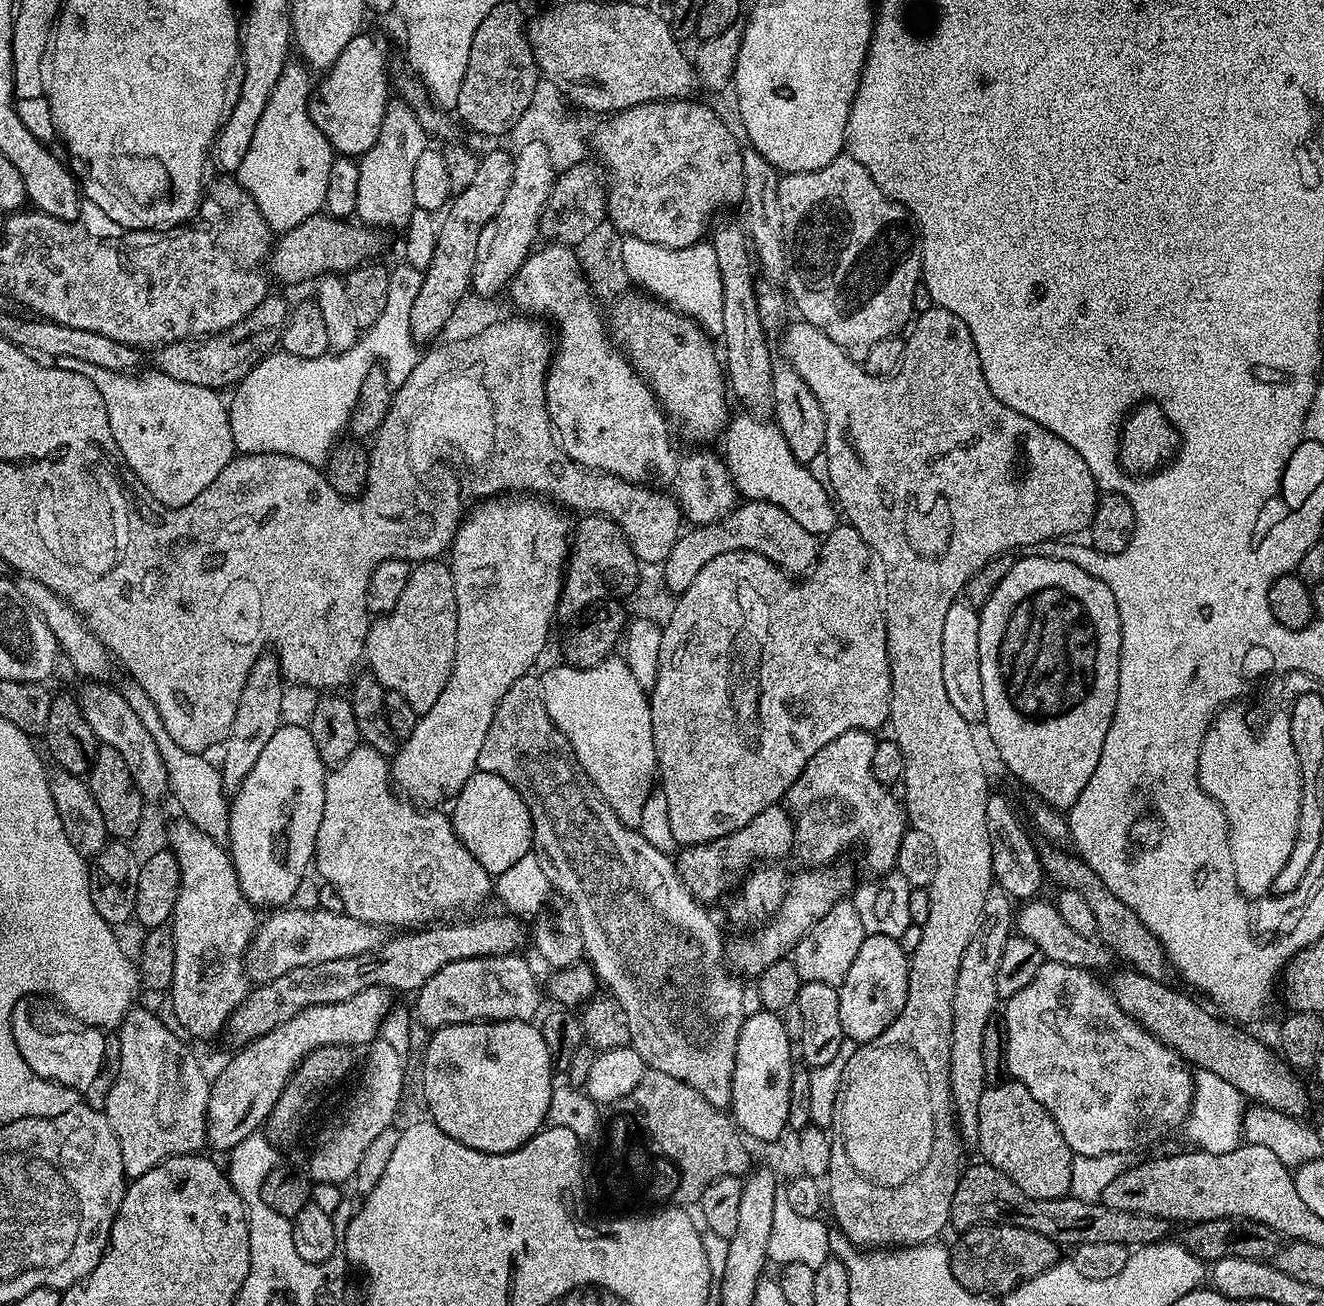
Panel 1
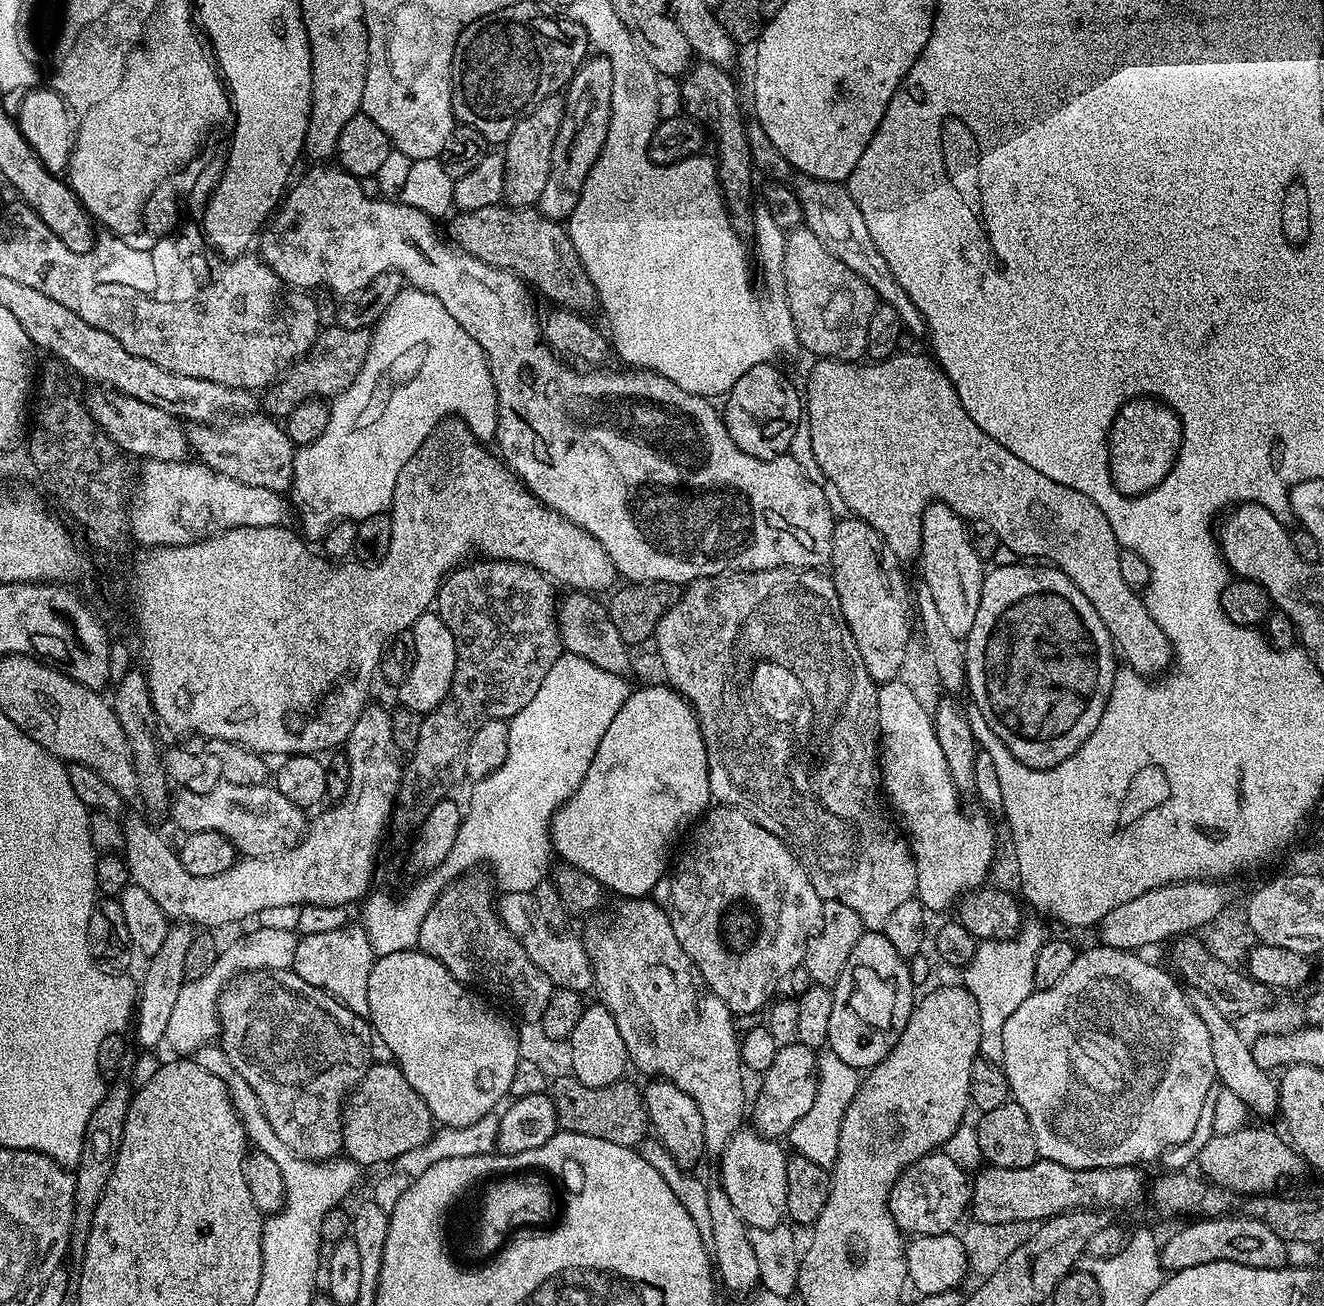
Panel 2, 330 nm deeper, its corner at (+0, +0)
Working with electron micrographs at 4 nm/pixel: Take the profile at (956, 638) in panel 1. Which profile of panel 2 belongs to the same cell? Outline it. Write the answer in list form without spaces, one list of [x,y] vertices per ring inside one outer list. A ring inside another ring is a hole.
[[[929,504],[922,518],[922,543],[918,557],[919,563],[924,563],[923,587],[934,594],[934,602],[950,634],[961,638],[966,638],[974,626],[986,575],[985,565],[972,545],[972,536],[964,527],[965,521],[948,505]]]

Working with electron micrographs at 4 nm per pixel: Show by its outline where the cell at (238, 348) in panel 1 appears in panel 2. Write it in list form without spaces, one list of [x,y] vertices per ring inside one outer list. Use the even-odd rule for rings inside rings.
[[[339,326],[325,327],[316,336],[312,349],[305,356],[293,363],[287,372],[281,375],[275,384],[263,393],[263,408],[273,418],[285,418],[308,400],[317,398],[335,398],[347,390],[350,382],[358,378],[358,370],[362,370],[362,362],[366,362],[366,354],[370,350],[372,334],[369,329],[346,330]]]

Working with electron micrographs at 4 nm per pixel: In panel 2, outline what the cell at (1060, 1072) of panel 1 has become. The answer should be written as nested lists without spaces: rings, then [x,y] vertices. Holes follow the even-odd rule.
[[[1095,947],[1088,948],[1085,952],[1084,949],[1077,951],[1074,963],[1066,969],[1062,978],[1058,978],[1058,982],[1054,982],[1054,986],[1030,993],[1014,1014],[1007,1018],[1002,1031],[1002,1067],[1008,1079],[1011,1099],[1020,1104],[1030,1118],[1039,1159],[1053,1160],[1071,1168],[1145,1166],[1151,1160],[1159,1161],[1168,1149],[1184,1145],[1198,1126],[1206,1094],[1209,1093],[1210,1086],[1217,1083],[1214,1054],[1210,1051],[1210,1030],[1206,1030],[1206,1022],[1202,1022],[1202,1018],[1194,1011],[1188,1000],[1188,992],[1180,989],[1181,981],[1171,971],[1163,972],[1158,965],[1143,960],[1140,957],[1143,955],[1132,950]]]

